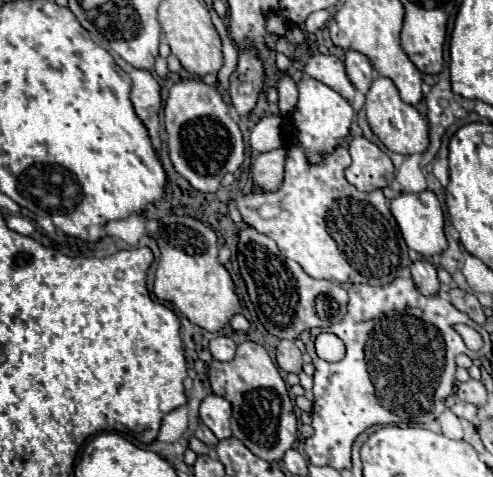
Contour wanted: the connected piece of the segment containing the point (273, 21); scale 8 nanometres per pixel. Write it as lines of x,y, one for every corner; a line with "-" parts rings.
280,15
268,17
268,31
276,33
276,35
284,35
286,33
286,25
288,25
288,21
284,17
280,17

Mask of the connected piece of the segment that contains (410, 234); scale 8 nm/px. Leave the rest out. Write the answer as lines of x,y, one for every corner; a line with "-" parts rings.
432,191
398,195
394,201
390,201
390,209
392,209
392,215
398,221
398,227
402,231
402,237
404,237
406,245
410,249
414,249
416,253
420,253
424,257
432,257
436,253
442,253
448,247
448,241
444,237
442,207
440,207
440,203
438,203
438,199

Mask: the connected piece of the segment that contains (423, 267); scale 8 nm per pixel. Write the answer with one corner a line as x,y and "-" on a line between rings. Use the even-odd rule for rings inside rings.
416,261
412,263
412,277
414,277
414,283
418,287
418,291
426,297
430,295
436,295
438,293
438,287
440,287
440,281
436,277
436,269
430,261

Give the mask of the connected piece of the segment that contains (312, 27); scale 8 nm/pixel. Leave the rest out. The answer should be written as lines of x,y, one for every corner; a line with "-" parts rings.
327,10
316,11
310,14
309,17
306,19
304,23
305,30
308,33
313,34
323,25
325,25
330,18
331,15

